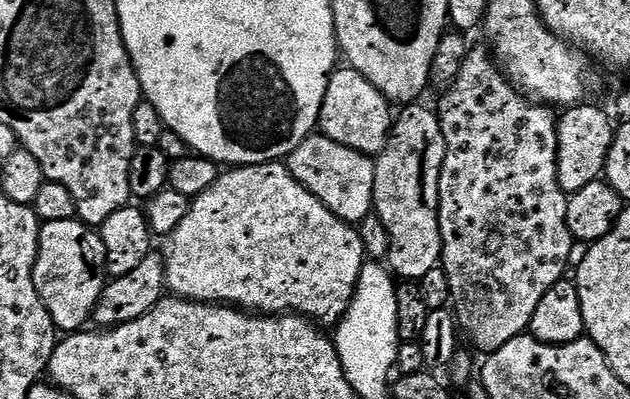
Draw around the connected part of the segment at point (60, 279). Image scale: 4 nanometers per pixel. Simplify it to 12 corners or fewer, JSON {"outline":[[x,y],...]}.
{"outline":[[42,223],[33,281],[54,326],[90,323],[107,283],[100,231]]}

